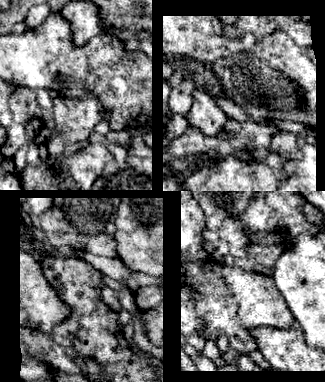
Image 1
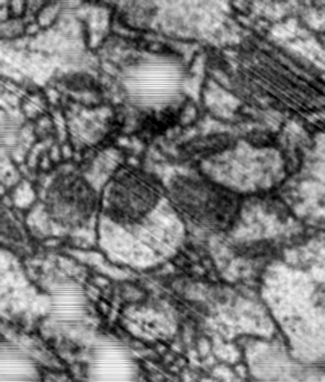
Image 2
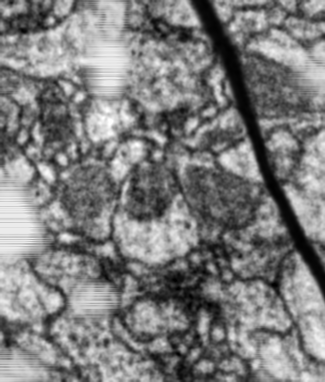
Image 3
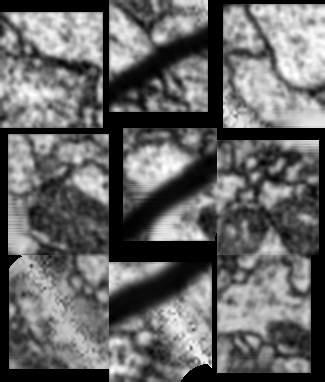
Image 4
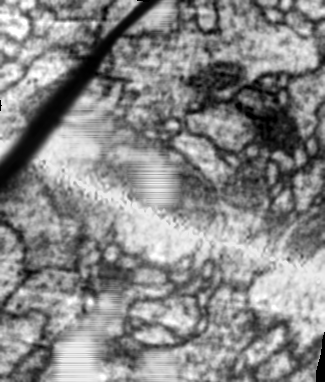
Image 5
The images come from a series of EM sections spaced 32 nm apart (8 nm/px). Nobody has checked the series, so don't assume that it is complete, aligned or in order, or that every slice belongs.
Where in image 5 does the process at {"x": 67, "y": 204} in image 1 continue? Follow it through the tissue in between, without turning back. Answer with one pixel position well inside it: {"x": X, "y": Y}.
{"x": 243, "y": 195}

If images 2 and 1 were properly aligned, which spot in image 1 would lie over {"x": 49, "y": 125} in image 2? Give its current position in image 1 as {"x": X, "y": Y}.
{"x": 38, "y": 123}

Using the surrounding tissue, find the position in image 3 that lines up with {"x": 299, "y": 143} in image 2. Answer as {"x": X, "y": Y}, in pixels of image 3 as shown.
{"x": 286, "y": 149}

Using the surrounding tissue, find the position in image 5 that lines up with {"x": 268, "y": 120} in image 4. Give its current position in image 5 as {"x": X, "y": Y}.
{"x": 6, "y": 372}

